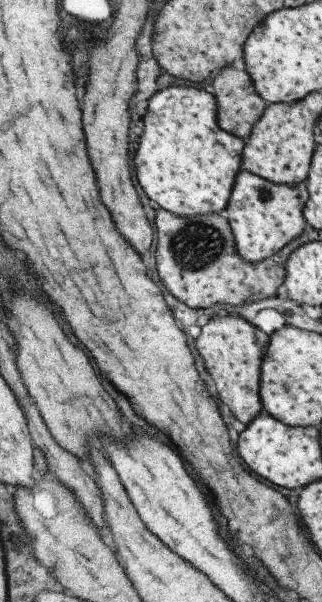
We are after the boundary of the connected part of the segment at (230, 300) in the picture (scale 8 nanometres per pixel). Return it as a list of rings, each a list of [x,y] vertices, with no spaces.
[[[157,208],[157,270],[163,286],[181,302],[199,310],[213,304],[240,307],[275,296],[286,275],[285,262],[269,257],[260,263],[245,262],[237,252],[228,220],[220,214],[177,216]]]

